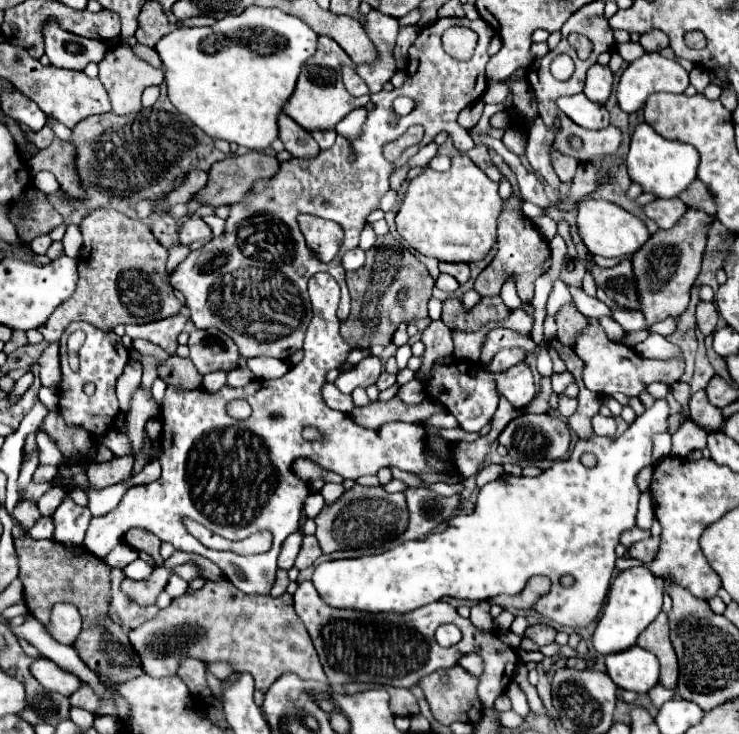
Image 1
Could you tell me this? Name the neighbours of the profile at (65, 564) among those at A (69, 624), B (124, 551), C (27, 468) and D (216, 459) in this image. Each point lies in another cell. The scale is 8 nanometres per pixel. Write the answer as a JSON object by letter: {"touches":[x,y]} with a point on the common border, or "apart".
{"A":{"touches":[75,608]},"B":{"touches":[105,563]},"C":"apart","D":{"touches":[90,552]}}

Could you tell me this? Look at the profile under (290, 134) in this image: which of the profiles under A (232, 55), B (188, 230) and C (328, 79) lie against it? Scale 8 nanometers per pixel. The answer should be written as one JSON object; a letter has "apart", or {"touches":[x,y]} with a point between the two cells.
{"A":{"touches":[277,124]},"B":"apart","C":{"touches":[296,121]}}

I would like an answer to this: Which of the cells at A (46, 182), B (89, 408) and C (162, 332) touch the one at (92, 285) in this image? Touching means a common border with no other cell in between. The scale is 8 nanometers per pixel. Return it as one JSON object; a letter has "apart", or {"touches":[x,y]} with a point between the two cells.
{"A":"apart","B":{"touches":[85,322]},"C":{"touches":[154,320]}}

